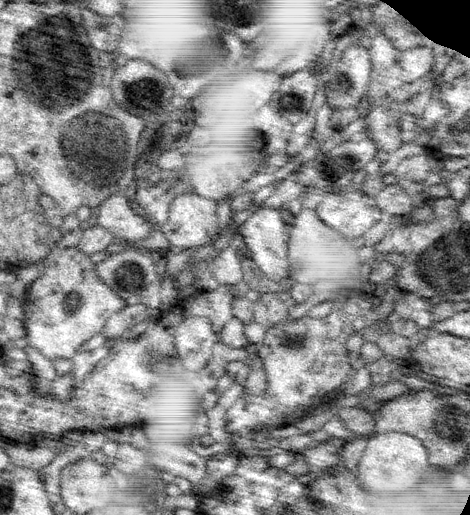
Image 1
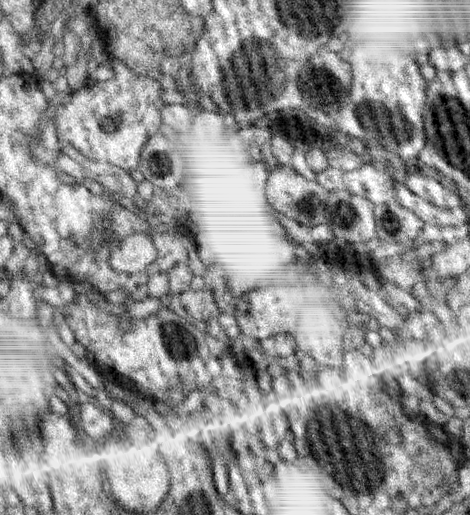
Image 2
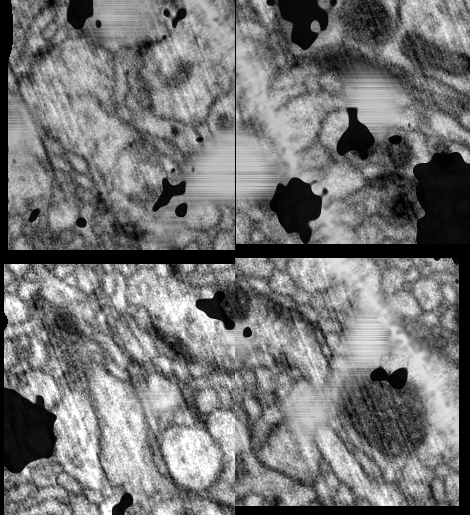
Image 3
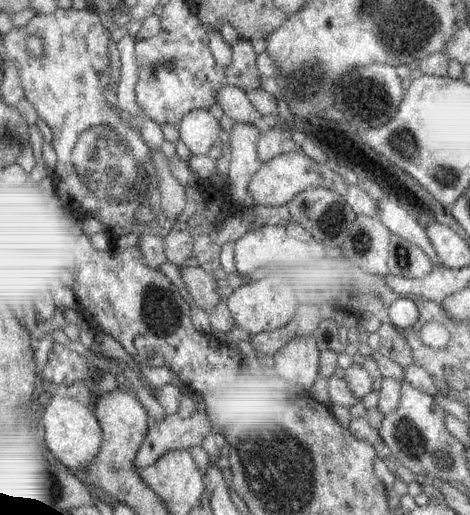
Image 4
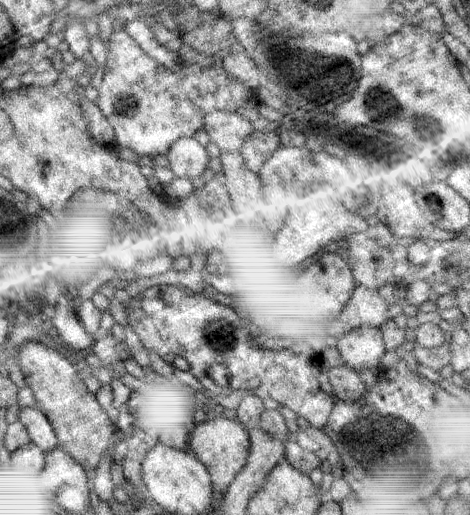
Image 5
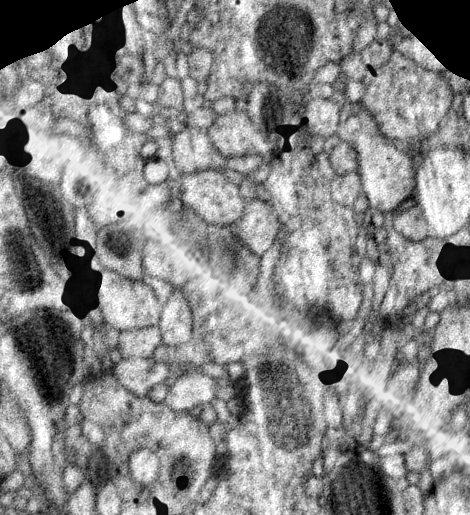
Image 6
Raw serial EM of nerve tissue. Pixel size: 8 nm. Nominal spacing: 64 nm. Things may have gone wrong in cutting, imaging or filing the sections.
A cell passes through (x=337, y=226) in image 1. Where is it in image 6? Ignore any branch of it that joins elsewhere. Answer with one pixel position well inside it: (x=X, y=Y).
(x=234, y=134)

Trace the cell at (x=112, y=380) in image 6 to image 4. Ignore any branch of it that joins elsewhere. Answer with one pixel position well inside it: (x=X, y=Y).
(x=176, y=74)

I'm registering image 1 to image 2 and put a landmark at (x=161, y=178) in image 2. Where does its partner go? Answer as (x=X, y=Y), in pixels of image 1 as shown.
(x=142, y=282)

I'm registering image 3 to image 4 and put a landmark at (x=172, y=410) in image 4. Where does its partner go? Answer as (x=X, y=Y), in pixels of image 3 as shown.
(x=266, y=389)

